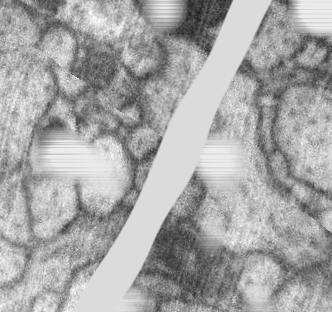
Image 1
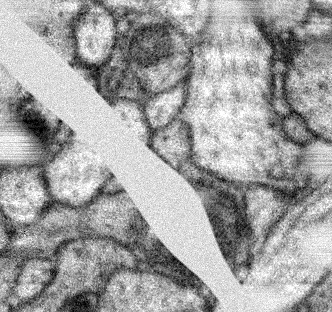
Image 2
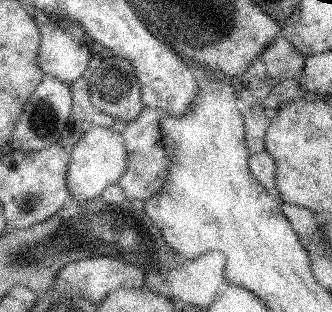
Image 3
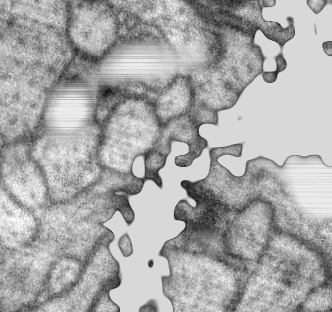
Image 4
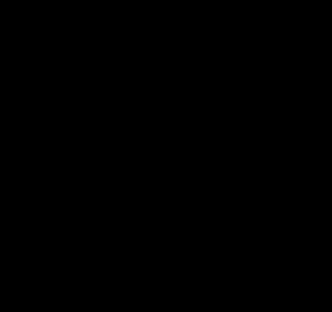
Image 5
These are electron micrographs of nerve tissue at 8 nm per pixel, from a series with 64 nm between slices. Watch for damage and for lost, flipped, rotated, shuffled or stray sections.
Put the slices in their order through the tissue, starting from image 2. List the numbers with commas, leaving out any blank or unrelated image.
2, 1, 4, 3

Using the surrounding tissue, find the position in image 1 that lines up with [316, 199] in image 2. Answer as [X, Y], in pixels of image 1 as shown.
[325, 259]

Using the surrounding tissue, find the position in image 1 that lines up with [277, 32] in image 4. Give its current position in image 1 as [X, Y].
[264, 70]

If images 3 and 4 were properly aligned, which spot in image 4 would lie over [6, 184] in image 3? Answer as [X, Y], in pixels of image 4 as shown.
[45, 156]

